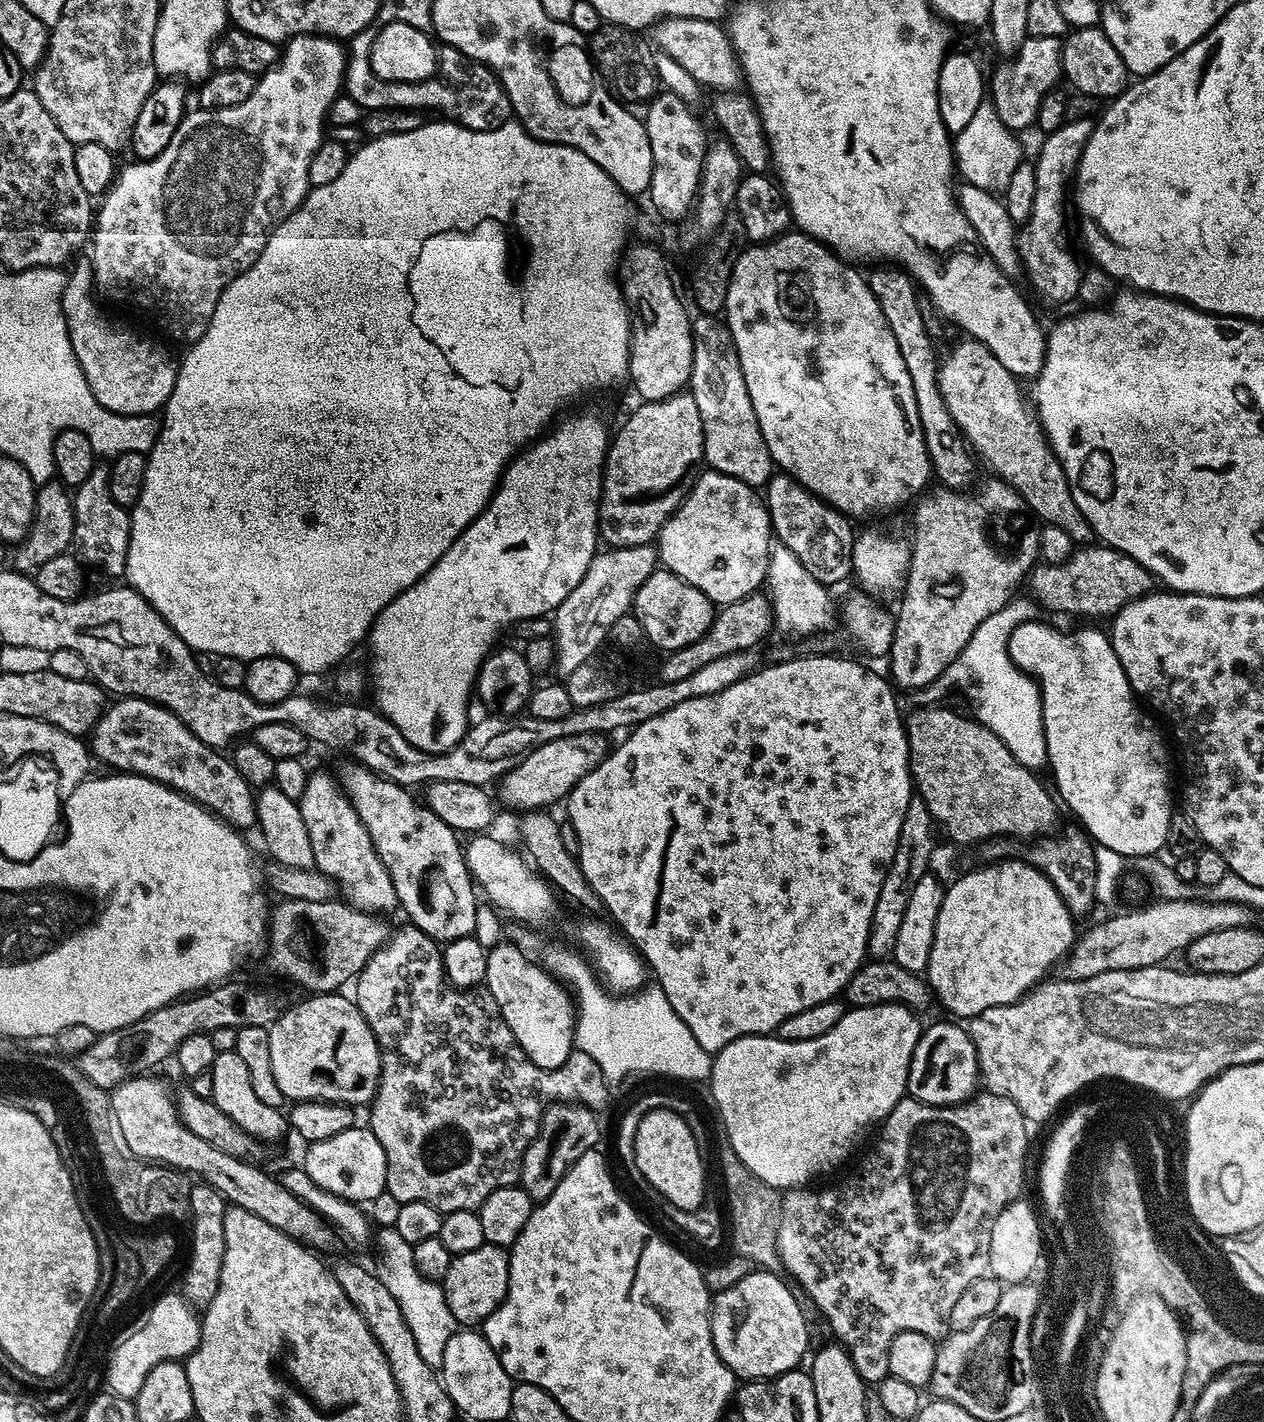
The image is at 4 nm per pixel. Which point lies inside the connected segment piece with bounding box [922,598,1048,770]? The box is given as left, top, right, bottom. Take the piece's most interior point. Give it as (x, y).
(1007, 699)

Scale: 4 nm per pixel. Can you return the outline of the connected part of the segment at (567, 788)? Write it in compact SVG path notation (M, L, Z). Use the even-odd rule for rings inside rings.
M587 732L586 734L574 734L570 738L554 738L554 742L546 742L542 746L538 746L519 762L513 764L503 776L499 777L501 802L508 808L544 810L552 806L548 804L554 803L555 800L563 801L583 776L590 774L590 770L594 770L604 761L606 755L604 740L603 735Z

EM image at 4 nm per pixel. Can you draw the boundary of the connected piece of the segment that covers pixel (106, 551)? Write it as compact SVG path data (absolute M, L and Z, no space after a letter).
M98 466L86 478L86 482L75 485L72 496L74 510L74 544L81 561L101 568L108 576L123 577L128 563L128 547L132 537L132 518L129 509L124 508L110 494L108 468Z

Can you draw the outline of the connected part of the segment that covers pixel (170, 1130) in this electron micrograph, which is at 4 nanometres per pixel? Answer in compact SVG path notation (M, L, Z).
M135 1075L110 1092L110 1116L116 1119L116 1128L129 1154L137 1161L174 1168L185 1174L206 1171L208 1164L200 1153L200 1141L184 1129L170 1092L168 1096L167 1090L150 1076Z

